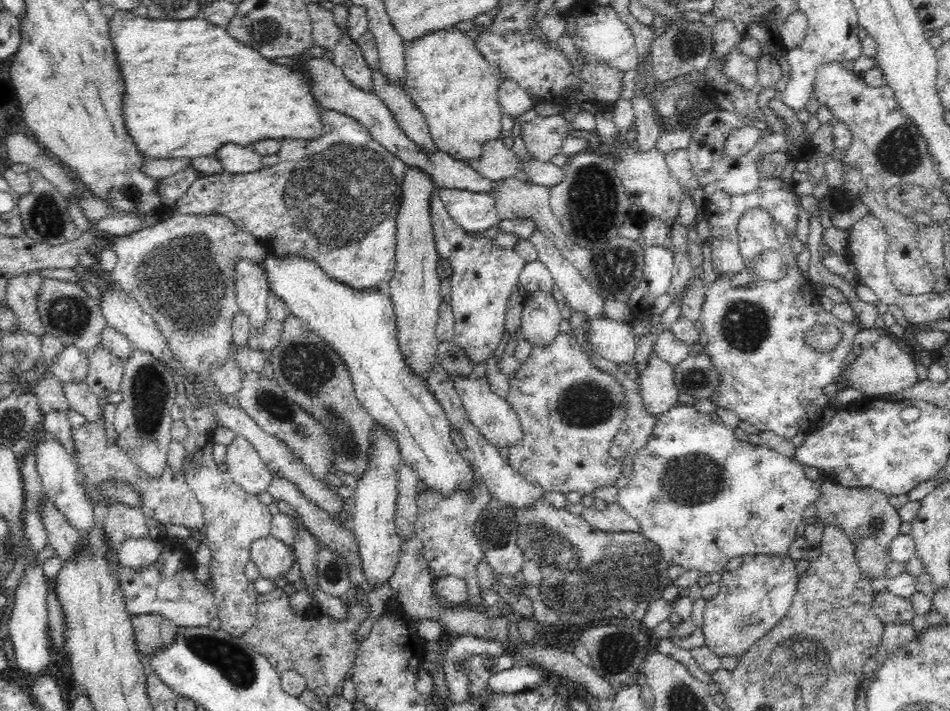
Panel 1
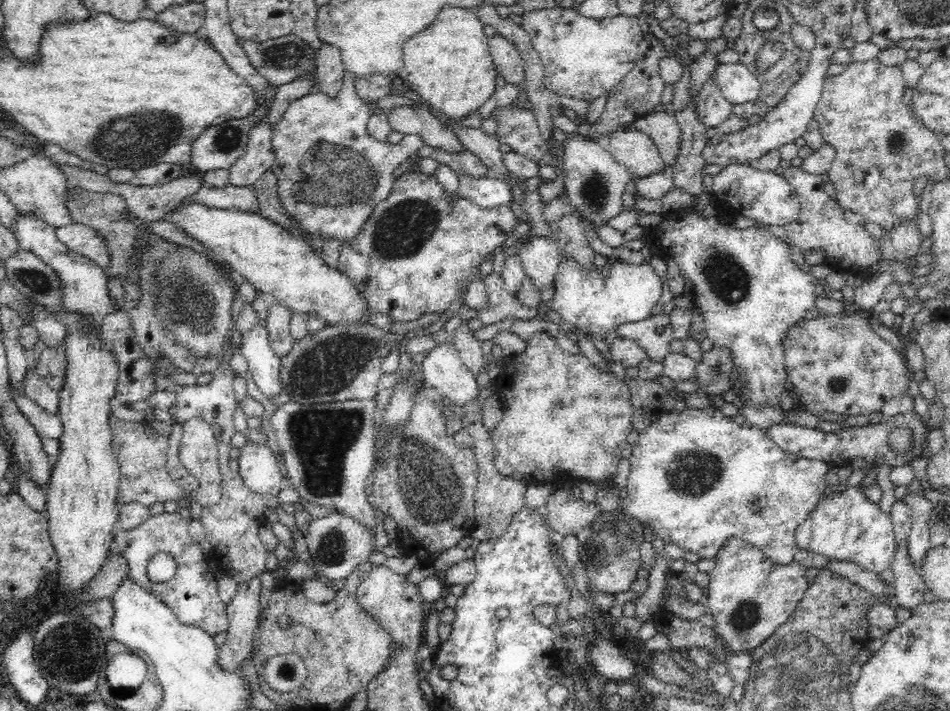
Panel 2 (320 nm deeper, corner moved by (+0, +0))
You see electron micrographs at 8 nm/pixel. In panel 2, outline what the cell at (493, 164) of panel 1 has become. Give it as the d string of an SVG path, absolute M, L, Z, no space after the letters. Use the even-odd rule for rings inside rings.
M412 106L390 108L388 123L392 131L404 134L418 134L424 139L424 146L434 149L446 149L448 152L463 151L465 146L438 118L431 112Z

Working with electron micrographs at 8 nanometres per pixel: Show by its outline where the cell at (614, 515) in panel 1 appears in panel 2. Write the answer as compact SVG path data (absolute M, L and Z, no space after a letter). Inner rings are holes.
M558 489L550 496L546 502L546 510L548 510L545 518L547 526L552 529L554 534L558 535L559 538L568 536L568 534L577 535L580 530L592 524L596 515L602 513L595 503L583 501L576 491L562 491L562 489Z

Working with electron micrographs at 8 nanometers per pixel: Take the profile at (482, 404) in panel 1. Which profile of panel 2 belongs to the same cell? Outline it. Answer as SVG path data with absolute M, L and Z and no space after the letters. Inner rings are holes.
M444 341L430 349L419 365L424 375L423 384L434 387L443 398L450 398L458 407L478 397L476 377L458 355L458 349Z

